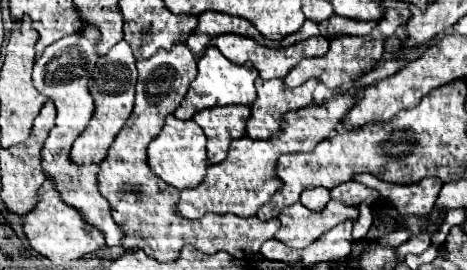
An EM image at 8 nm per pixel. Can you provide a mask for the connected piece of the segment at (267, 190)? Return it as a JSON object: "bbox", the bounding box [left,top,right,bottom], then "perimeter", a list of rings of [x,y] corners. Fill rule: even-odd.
{"bbox":[178,90,360,218],"perimeter":[[[340,90],[332,98],[328,98],[324,104],[310,104],[300,110],[288,112],[286,126],[280,128],[280,132],[272,134],[264,140],[254,138],[238,138],[230,144],[228,158],[220,164],[212,164],[206,178],[194,186],[182,190],[178,210],[184,218],[202,218],[206,212],[216,214],[236,214],[236,216],[254,216],[256,210],[268,202],[274,196],[274,190],[282,188],[282,180],[276,174],[278,158],[283,154],[310,152],[316,144],[320,144],[324,138],[328,138],[342,122],[342,118],[350,112],[350,108],[360,100],[360,90]]]}

